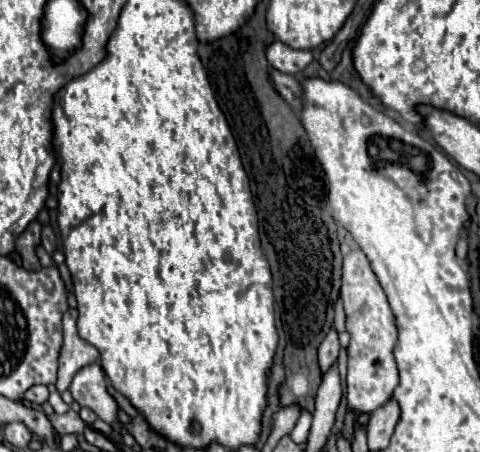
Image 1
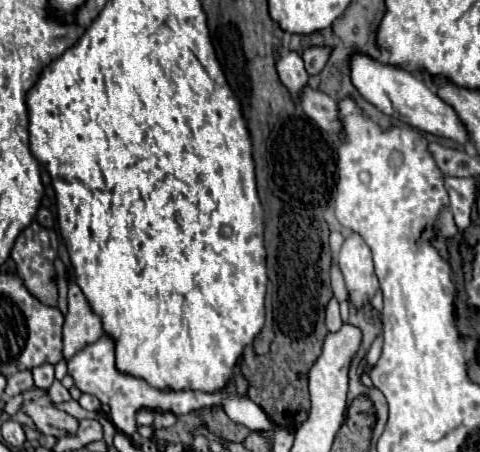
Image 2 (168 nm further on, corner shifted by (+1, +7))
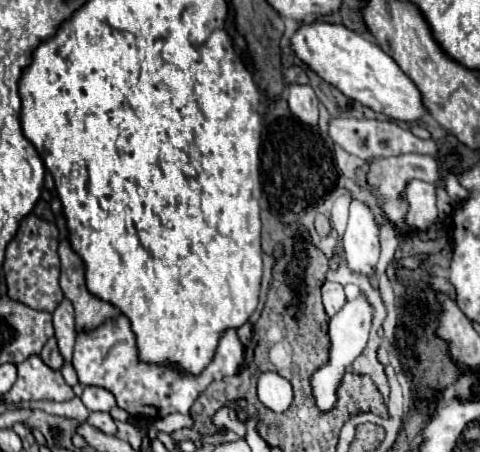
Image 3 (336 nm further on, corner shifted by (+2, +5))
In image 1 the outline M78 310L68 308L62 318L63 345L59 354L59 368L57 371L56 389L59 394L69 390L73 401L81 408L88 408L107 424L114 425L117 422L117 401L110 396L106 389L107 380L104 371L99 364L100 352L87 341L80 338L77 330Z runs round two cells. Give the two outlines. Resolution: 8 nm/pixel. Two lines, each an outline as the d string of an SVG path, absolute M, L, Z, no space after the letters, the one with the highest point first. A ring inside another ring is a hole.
M68 308L62 318L63 345L59 354L56 389L59 394L69 390L74 376L86 365L99 362L100 352L80 338L77 330L78 310Z
M99 362L86 365L76 373L69 392L81 408L88 408L107 424L117 422L117 401L106 389L107 380Z

